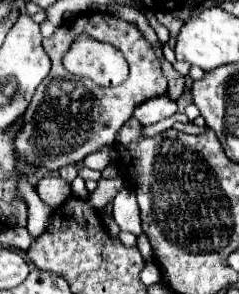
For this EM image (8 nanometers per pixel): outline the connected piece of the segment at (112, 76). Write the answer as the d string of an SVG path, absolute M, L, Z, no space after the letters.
M79 34L63 58L67 70L91 78L101 86L121 84L129 76L125 56L105 42L95 42L89 34Z

